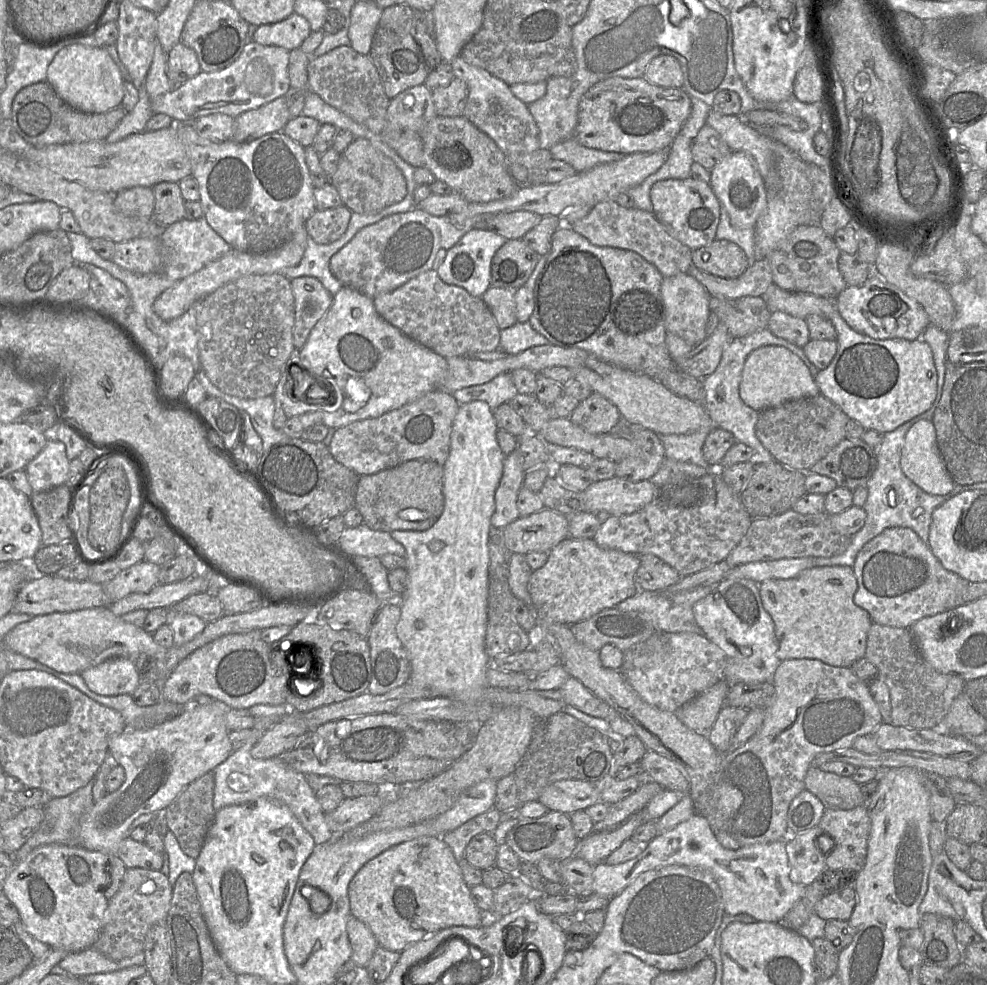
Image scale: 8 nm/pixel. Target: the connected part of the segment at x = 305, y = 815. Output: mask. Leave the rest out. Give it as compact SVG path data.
M286 703L278 706L257 704L250 707L248 711L255 719L255 724L251 729L252 734L239 749L233 751L225 761L213 769L215 778L213 805L215 811L217 812L225 806L245 804L266 797L272 802L286 805L311 834L316 845L333 840L334 833L329 828L325 813L305 775L293 770L281 757L254 759L250 755L251 749L262 735L273 726L273 722L287 714L291 709Z

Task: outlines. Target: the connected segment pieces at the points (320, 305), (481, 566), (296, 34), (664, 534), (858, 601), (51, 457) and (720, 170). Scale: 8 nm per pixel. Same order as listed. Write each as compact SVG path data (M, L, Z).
M311 276L291 279L290 284L295 306L293 345L300 350L312 328L330 308L333 296L318 279Z
M472 401L459 406L459 410L454 418L450 437L450 451L446 462L443 465L443 512L432 527L425 531L405 531L396 530L389 532L391 537L402 544L406 550L406 571L407 586L400 596L400 619L396 625L396 634L411 662L412 671L409 679L410 685L417 693L417 699L445 697L461 703L483 702L483 689L487 686L486 673L491 665L491 660L485 652L485 636L488 621L488 567L489 550L488 535L491 528L491 517L495 511L495 492L502 477L505 455L501 451L496 439L498 427L494 419L494 411L484 401Z
M293 12L280 22L256 27L251 38L264 46L279 46L290 51L298 48L310 33L307 19Z
M710 471L701 477L675 476L659 487L657 496L649 504L635 513L602 516L602 523L593 540L604 549L618 550L633 555L652 554L684 577L725 560L746 535L752 520L739 494L734 493L724 482L719 471Z
M907 527L887 528L868 541L858 552L853 571L858 585L854 603L868 612L872 622L899 628L966 604L963 591L971 583L945 569L929 545Z
M49 437L43 450L25 468L33 492L63 485L69 472L69 463L65 444Z
M732 151L710 170L710 176L713 193L718 201L724 204L732 226L754 228L758 218L767 207L768 195L753 160L743 152Z

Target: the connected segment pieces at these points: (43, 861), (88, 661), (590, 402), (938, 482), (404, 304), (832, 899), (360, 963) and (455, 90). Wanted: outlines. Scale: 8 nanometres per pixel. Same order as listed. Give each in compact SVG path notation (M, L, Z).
M51 843L35 848L22 861L16 862L4 881L3 892L15 905L20 915L20 921L25 929L37 940L47 944L50 948L64 950L67 953L83 951L93 946L100 934L109 900L105 896L105 889L108 885L108 854L102 851L91 851L77 845L63 843Z
M104 606L34 616L32 620L15 626L5 636L3 645L18 654L66 674L80 674L110 658L125 657L134 661L141 653L158 660L165 657L168 650L155 642L153 634L147 633L142 627L123 621L121 617L114 615L108 607Z
M592 393L577 403L569 419L591 434L607 434L622 417L611 401L599 393Z
M920 420L910 428L901 451L900 466L926 493L946 495L955 487L941 457L932 420Z
M435 269L420 273L391 292L377 295L373 304L384 320L446 359L499 350L500 329L482 298L444 283Z
M854 888L826 893L815 905L814 914L824 920L849 921L856 905Z
M353 915L347 921L347 933L352 947L351 960L358 969L364 969L379 946L378 941L369 927Z
M454 77L447 86L441 86L431 91L437 116L462 116L467 102L468 87L466 83Z

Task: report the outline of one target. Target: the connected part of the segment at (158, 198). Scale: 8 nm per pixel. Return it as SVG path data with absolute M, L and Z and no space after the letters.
M161 182L152 187L155 206L152 219L162 227L168 227L185 218L185 200L179 183Z

